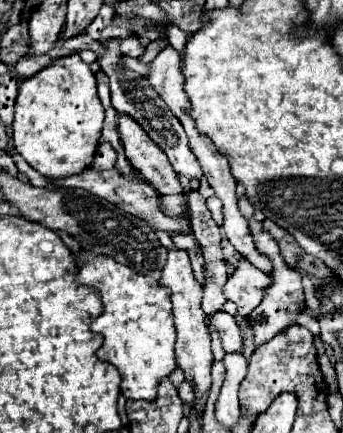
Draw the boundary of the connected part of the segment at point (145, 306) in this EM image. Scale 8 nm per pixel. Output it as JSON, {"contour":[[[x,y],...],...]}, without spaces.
{"contour":[[[82,249],[76,261],[76,279],[82,285],[98,289],[104,301],[104,313],[92,323],[92,329],[104,337],[104,345],[98,351],[100,361],[112,363],[118,369],[126,399],[154,401],[158,395],[158,381],[170,377],[176,369],[176,327],[172,317],[170,289],[158,285],[158,281],[152,281],[152,277],[136,275],[130,267],[118,265],[114,259],[86,249]]]}

